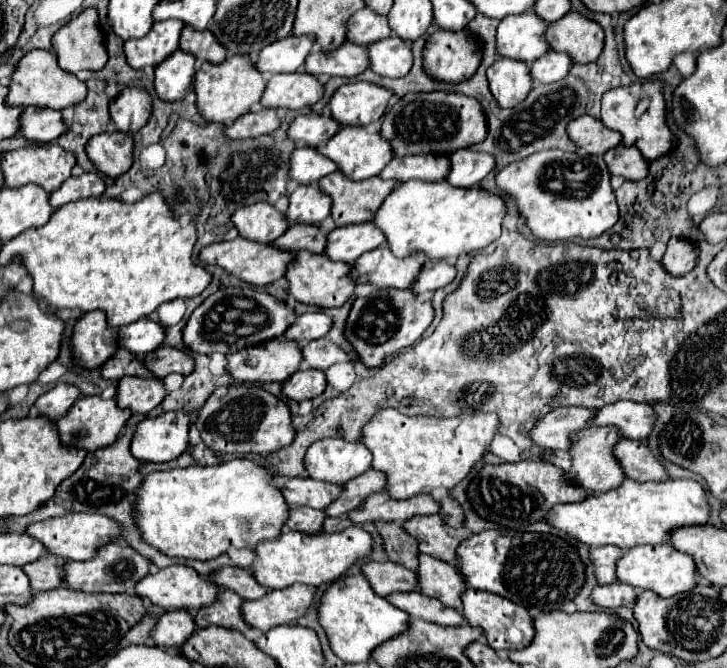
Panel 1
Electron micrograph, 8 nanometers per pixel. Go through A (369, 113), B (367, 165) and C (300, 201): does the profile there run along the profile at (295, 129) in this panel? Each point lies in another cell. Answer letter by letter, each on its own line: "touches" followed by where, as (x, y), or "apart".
A: touches (333, 119)
B: touches (328, 138)
C: apart

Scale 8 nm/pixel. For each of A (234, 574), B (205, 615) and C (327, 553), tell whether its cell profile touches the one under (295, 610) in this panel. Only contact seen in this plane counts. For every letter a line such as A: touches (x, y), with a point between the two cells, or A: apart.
A: touches (258, 598)
B: touches (243, 617)
C: touches (293, 584)

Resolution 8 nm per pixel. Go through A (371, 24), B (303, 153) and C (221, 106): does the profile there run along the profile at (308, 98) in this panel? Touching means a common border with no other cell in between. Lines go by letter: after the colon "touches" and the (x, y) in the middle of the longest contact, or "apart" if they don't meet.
A: apart
B: apart
C: touches (264, 89)

